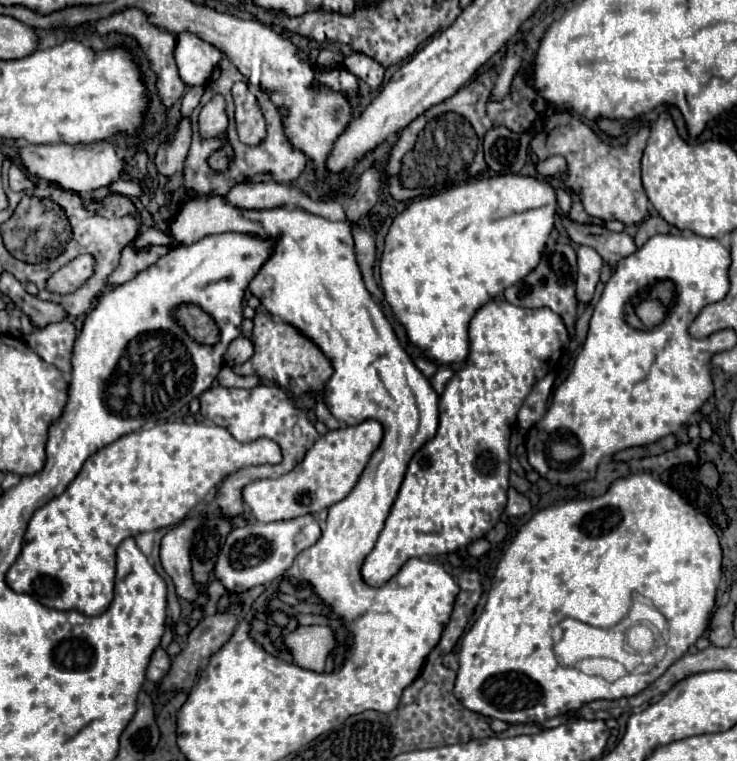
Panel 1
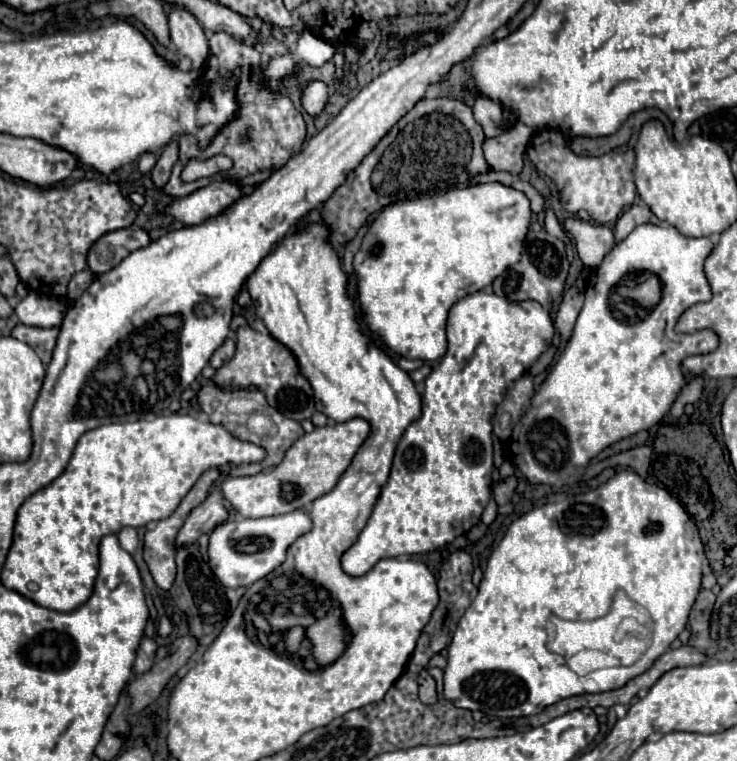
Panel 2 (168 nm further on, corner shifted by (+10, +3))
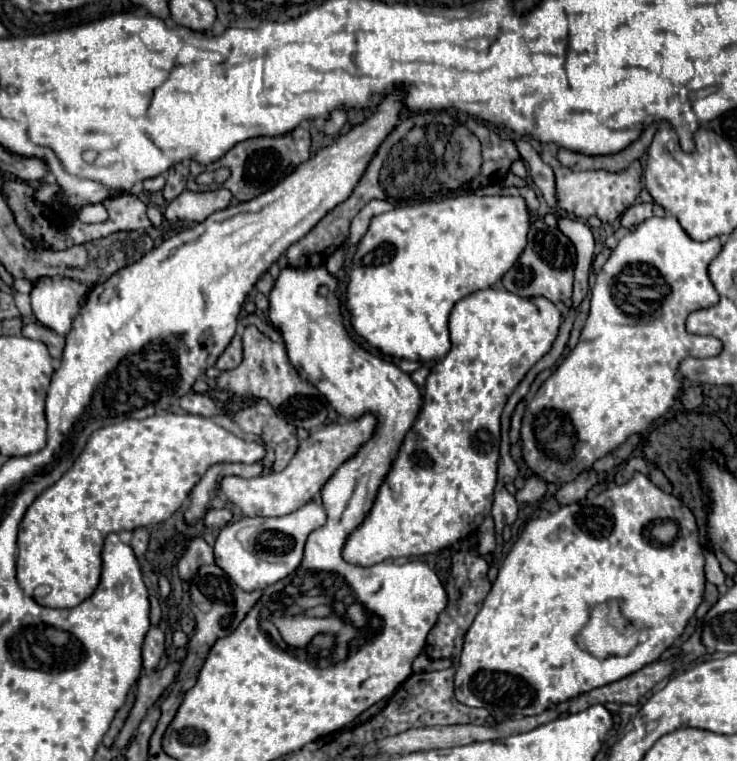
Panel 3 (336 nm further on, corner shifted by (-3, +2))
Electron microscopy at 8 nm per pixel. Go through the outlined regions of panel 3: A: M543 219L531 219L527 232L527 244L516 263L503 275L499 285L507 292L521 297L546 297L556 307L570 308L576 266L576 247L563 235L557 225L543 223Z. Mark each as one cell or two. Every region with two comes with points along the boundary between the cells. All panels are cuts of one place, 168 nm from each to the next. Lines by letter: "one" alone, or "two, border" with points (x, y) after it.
A: one

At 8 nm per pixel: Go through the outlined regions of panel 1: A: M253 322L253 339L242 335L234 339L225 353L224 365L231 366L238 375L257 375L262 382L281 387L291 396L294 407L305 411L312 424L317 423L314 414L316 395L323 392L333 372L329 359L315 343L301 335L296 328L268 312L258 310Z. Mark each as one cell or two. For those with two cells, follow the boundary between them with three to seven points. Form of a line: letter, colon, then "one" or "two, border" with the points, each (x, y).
A: two, border (252, 339), (253, 353), (251, 356), (243, 363), (236, 363), (232, 367)

